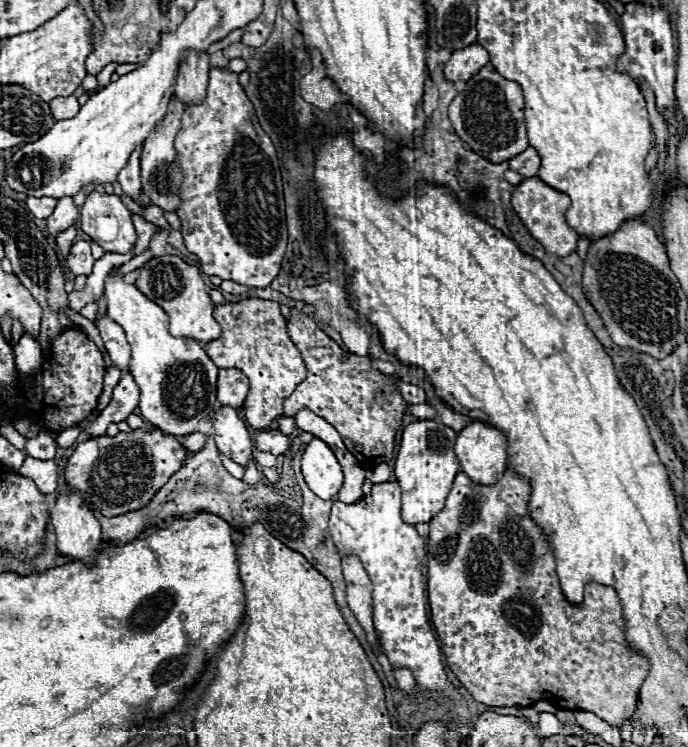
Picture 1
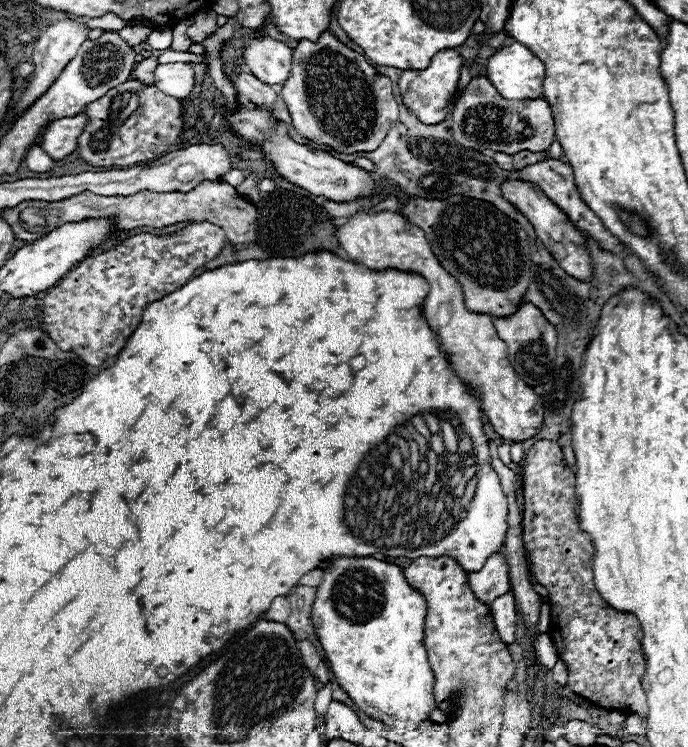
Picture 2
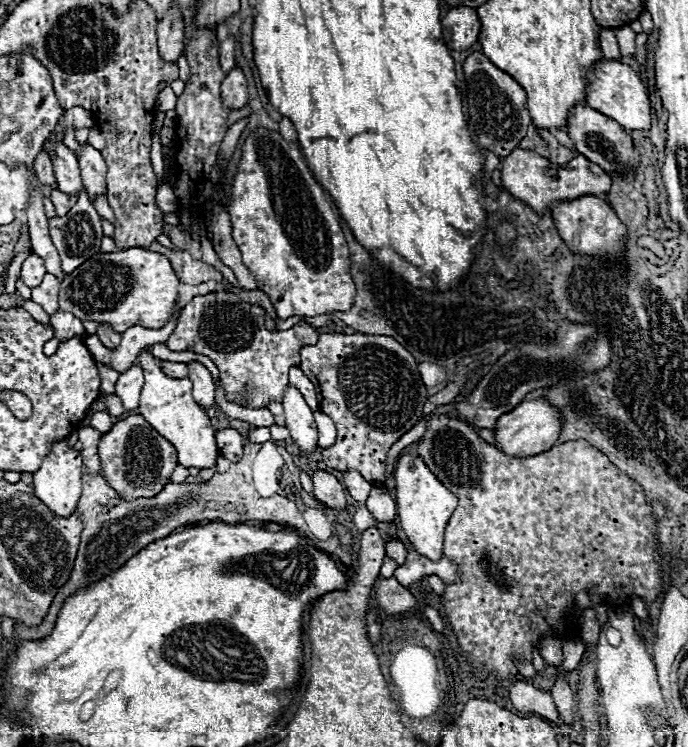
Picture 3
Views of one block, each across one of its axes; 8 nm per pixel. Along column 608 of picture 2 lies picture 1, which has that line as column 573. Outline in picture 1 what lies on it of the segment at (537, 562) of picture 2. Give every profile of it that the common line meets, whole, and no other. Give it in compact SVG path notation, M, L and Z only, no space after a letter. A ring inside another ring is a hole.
M506 472L502 480L496 482L496 486L482 486L474 484L466 474L458 474L454 480L454 486L446 498L446 506L430 520L430 538L428 538L428 600L430 600L430 614L432 624L436 630L436 636L440 640L440 648L446 656L446 662L450 670L456 674L456 678L464 684L464 688L472 694L476 702L488 704L488 706L532 706L538 700L548 700L560 710L584 710L596 714L602 722L610 726L620 726L630 720L636 706L636 694L642 686L644 678L648 676L648 660L626 644L626 630L622 620L622 606L616 590L612 586L602 586L596 582L586 584L584 590L584 604L572 606L566 602L558 576L556 576L556 562L548 550L546 538L542 530L534 524L534 520L528 514L528 496L530 486L524 478L520 478L514 472Z

